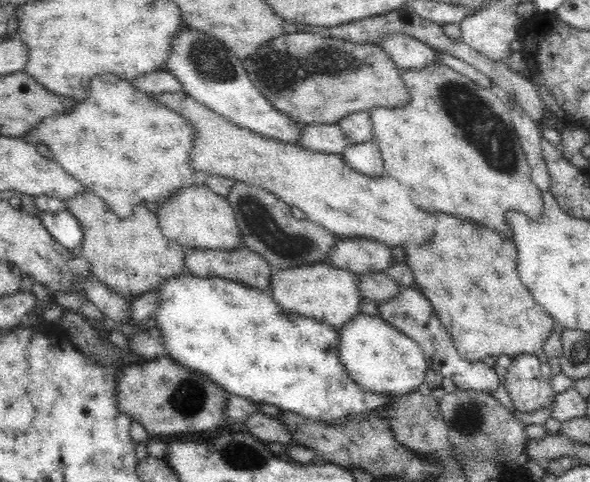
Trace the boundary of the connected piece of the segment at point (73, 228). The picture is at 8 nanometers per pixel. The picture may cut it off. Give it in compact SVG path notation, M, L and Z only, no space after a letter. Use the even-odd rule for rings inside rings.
M66 208L57 213L40 212L40 218L51 237L68 250L78 250L83 232L78 219Z

